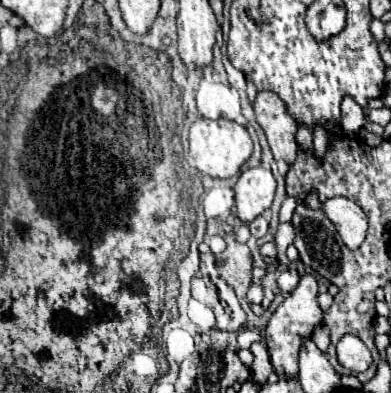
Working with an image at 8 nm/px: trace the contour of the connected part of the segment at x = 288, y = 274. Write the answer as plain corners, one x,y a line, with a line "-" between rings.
288,268
288,270
284,270
284,272
278,276
278,286
280,286
282,294
292,292
298,282
300,282
300,276
298,276
298,272
296,272
294,268

